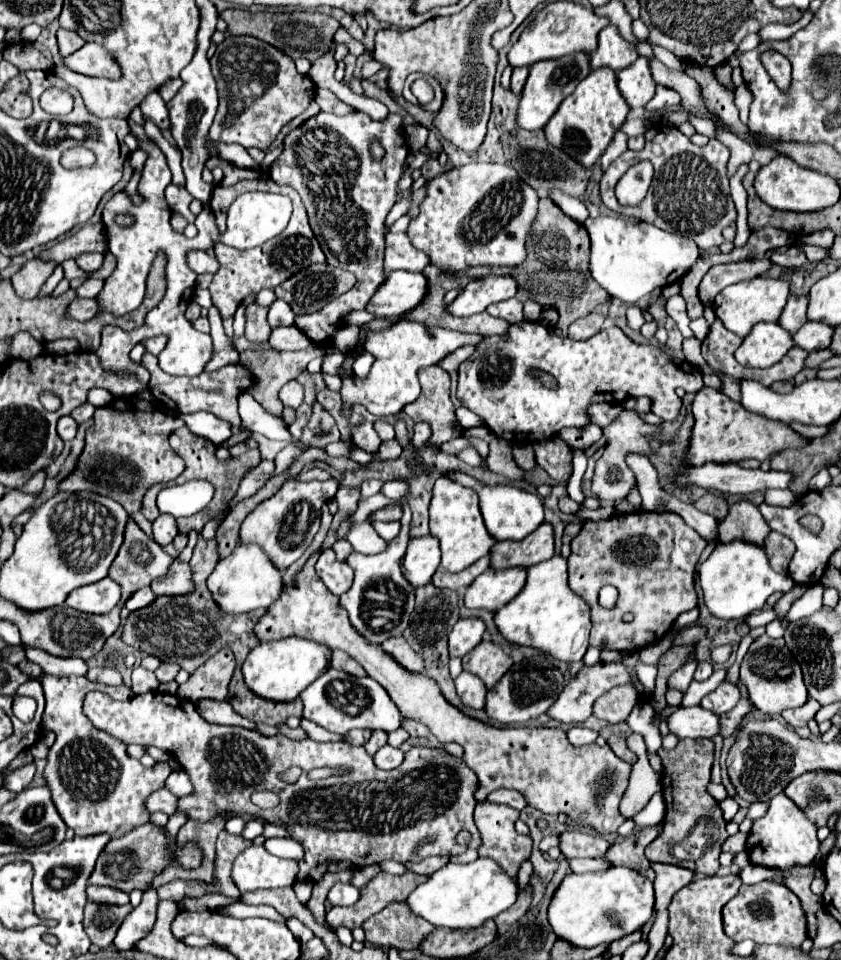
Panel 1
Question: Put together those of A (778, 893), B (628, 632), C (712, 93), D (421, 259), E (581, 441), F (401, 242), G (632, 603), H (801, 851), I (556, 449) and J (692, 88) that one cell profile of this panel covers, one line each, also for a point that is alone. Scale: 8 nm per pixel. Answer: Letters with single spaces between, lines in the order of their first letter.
A
B G
C
D F
E
H
I
J

